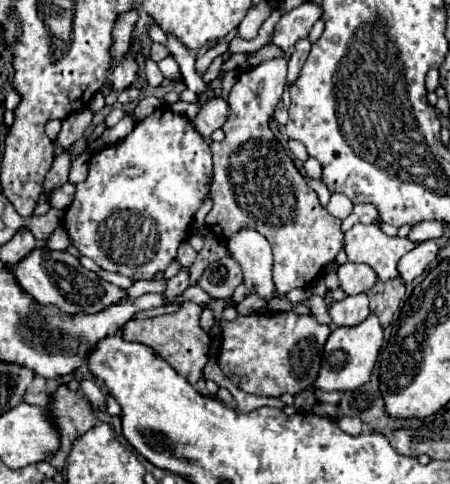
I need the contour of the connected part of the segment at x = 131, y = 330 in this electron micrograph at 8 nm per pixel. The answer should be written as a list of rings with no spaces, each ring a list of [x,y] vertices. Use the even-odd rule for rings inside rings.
[[[185,301],[179,311],[171,315],[159,315],[153,319],[143,319],[143,321],[127,321],[123,327],[123,339],[125,341],[137,341],[147,347],[151,347],[161,359],[165,359],[181,377],[185,377],[191,385],[195,385],[203,377],[203,369],[209,359],[209,345],[211,337],[201,329],[199,317],[201,317],[201,307],[193,301]]]

